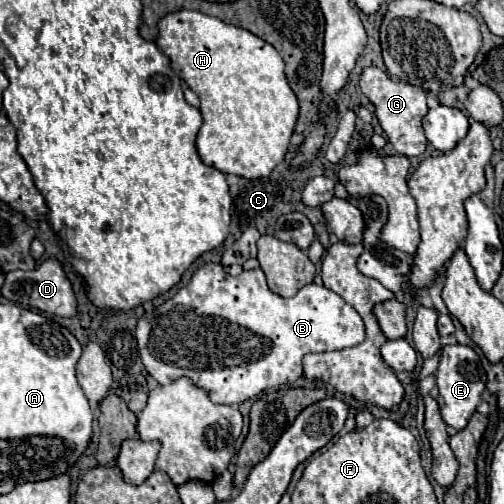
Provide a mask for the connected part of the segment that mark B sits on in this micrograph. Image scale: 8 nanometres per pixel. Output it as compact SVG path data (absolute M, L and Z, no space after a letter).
M206 264L194 272L190 282L182 286L170 300L152 314L138 320L136 340L142 364L158 384L170 384L182 376L204 388L216 404L240 404L256 398L260 392L284 384L292 384L302 376L304 354L320 354L358 346L364 342L364 322L360 314L344 302L336 292L306 284L296 296L282 298L270 292L266 276L260 268L244 270L238 276L224 272L222 264Z

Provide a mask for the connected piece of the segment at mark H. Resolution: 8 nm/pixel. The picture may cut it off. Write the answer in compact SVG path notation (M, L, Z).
M196 10L168 14L160 20L158 28L160 36L156 44L166 56L170 56L172 68L180 74L180 78L200 96L200 112L204 118L196 138L200 160L222 174L236 174L246 180L264 178L270 174L276 164L284 160L294 134L294 124L298 120L298 98L288 86L284 76L284 60L276 48L244 28L224 24L218 18Z

